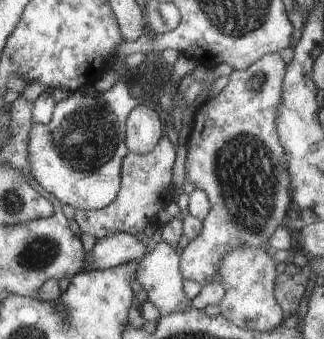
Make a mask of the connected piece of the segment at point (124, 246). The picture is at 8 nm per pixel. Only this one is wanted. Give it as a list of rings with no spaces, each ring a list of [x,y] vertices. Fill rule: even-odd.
[[[128,233],[106,235],[96,242],[91,253],[94,257],[92,268],[112,268],[130,261],[141,261],[146,249],[139,237]]]

